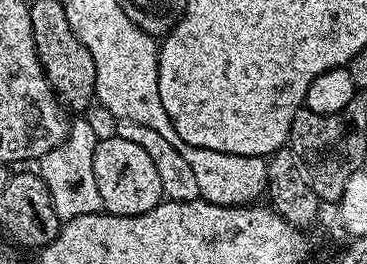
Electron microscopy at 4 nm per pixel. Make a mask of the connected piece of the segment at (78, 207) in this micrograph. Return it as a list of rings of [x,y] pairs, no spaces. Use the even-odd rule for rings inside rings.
[[[78,117],[70,123],[70,132],[42,159],[37,160],[36,171],[41,175],[48,193],[52,193],[52,205],[59,220],[75,219],[81,215],[97,215],[103,210],[100,188],[96,185],[96,172],[92,170],[92,157],[96,157],[96,145],[100,132],[88,120]]]

